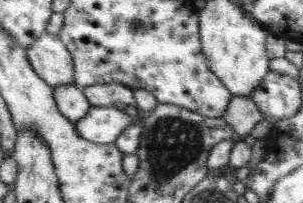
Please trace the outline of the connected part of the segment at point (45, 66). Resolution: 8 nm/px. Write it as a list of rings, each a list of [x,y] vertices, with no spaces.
[[[45,33],[28,50],[35,70],[51,85],[69,85],[76,82],[76,63],[72,52],[57,34]]]

